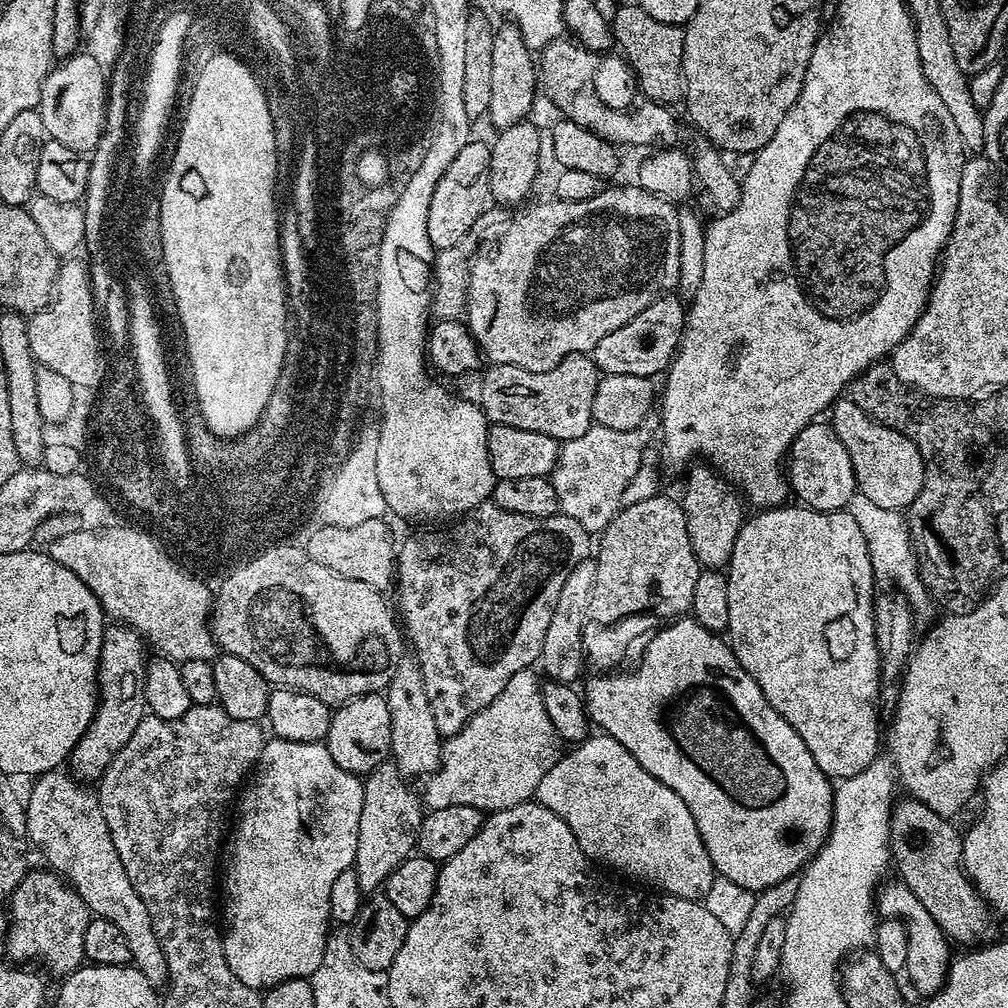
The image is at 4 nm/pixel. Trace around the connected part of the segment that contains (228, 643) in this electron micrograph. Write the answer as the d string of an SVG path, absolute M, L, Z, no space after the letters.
M280 544L277 548L274 547L265 547L251 558L237 563L232 569L237 568L221 582L220 589L218 587L215 589L210 627L217 645L227 655L242 658L242 662L250 662L254 666L254 670L258 670L264 675L264 679L268 681L269 685L294 688L298 692L305 692L326 702L329 706L339 706L347 700L353 700L371 692L383 693L390 680L394 678L398 662L406 654L406 640L394 612L394 617L392 617L387 602L380 597L383 596L381 589L366 586L366 582L354 582L354 578L342 578L342 574L334 574L334 570L322 566L322 562L314 562L314 558L310 558L303 547L295 548L292 544Z

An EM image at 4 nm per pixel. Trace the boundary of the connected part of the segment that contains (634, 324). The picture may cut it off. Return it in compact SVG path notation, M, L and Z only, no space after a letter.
M665 294L654 301L646 310L642 310L626 326L618 326L598 346L593 348L590 355L597 368L603 375L634 374L656 378L671 364L673 356L680 347L680 337L684 335L686 308L675 295Z

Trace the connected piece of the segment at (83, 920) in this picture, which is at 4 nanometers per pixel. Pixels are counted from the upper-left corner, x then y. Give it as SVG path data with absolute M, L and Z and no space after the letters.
M29 870L22 878L22 882L14 889L10 897L10 919L8 922L8 935L6 943L8 943L8 956L7 959L12 962L28 962L24 960L41 960L54 975L60 976L59 978L67 978L85 963L84 947L86 946L86 926L90 926L90 922L94 919L92 911L86 906L86 902L82 902L82 898L72 887L70 887L57 873L51 870L43 870L44 872L36 872L36 870Z

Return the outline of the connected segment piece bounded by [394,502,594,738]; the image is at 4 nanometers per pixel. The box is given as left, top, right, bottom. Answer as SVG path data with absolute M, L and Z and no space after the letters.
M491 502L482 503L472 511L465 512L455 522L437 528L440 528L437 532L416 532L399 541L394 576L398 584L400 580L399 615L402 617L402 628L410 641L411 651L420 664L426 698L430 698L430 710L434 710L434 722L441 737L447 738L462 730L471 716L490 706L490 702L494 702L494 698L498 698L498 694L506 690L506 682L510 682L510 678L514 678L518 670L532 668L539 661L546 629L550 626L550 618L554 618L554 606L558 606L558 594L562 594L562 586L566 583L566 578L570 578L570 570L574 570L578 562L589 559L594 540L582 526L582 522L574 522L574 518L569 516L557 514L550 518L530 518L526 514L512 514L510 510L502 510L502 506Z

